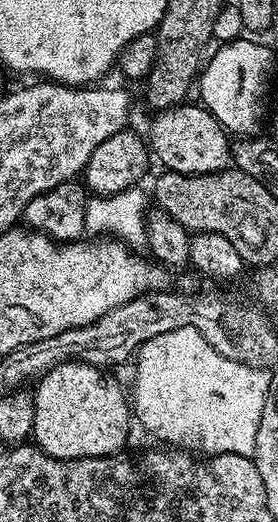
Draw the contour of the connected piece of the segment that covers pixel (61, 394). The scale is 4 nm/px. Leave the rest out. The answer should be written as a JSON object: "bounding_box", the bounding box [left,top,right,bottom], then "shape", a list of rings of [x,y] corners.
{"bounding_box":[34,362,130,459],"shape":[[[68,362],[42,376],[34,387],[35,446],[55,459],[85,459],[114,455],[128,439],[130,395],[107,370]]]}

